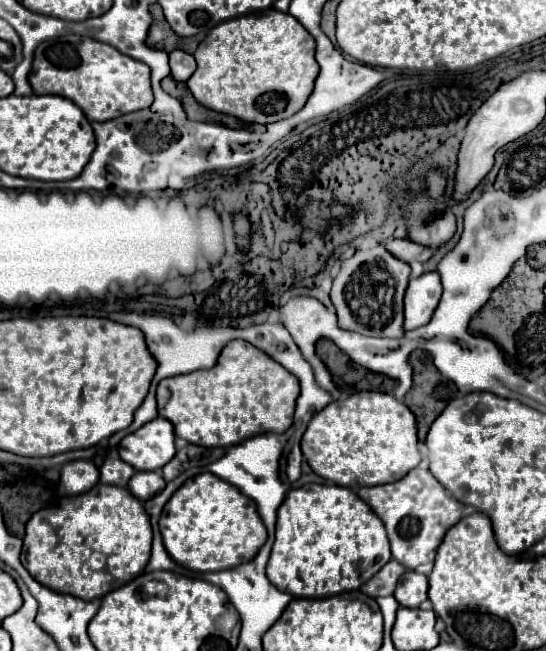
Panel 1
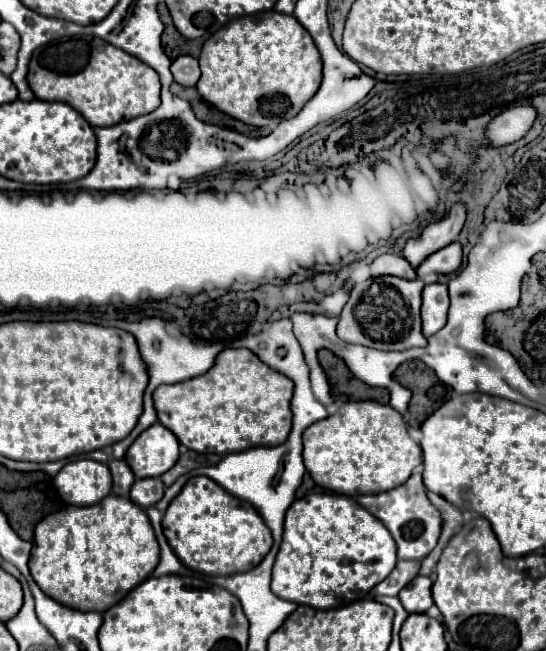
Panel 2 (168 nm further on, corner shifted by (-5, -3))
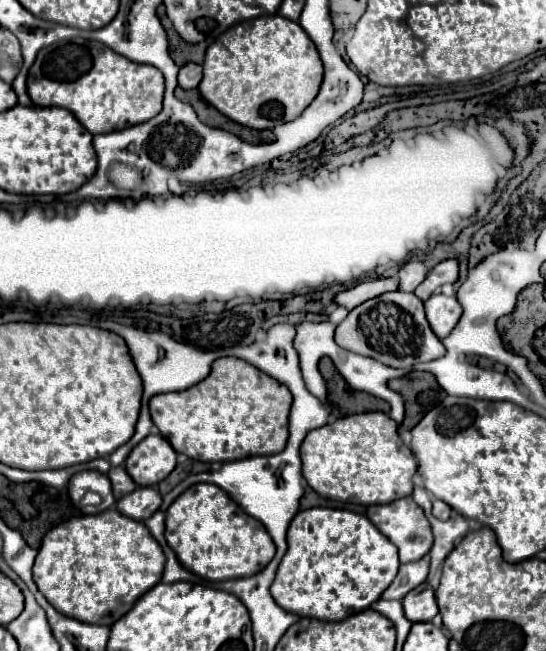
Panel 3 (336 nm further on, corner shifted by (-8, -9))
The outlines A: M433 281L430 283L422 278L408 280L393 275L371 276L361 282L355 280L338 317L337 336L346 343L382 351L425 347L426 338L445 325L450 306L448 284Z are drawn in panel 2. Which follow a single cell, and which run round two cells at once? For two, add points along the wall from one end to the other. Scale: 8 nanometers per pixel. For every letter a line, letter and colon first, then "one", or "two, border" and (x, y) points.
A: two, border (427, 283), (421, 289), (421, 304), (419, 308), (420, 330), (425, 338)

